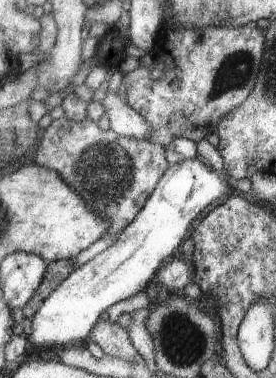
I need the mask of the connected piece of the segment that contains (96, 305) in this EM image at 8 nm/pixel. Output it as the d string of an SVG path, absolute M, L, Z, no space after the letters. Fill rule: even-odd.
M200 159L169 165L133 223L117 236L108 249L77 267L46 297L33 315L32 333L28 336L30 343L42 352L88 340L102 312L146 290L164 261L172 257L178 245L186 239L190 231L188 223L192 223L198 213L230 189L233 189L232 185Z

